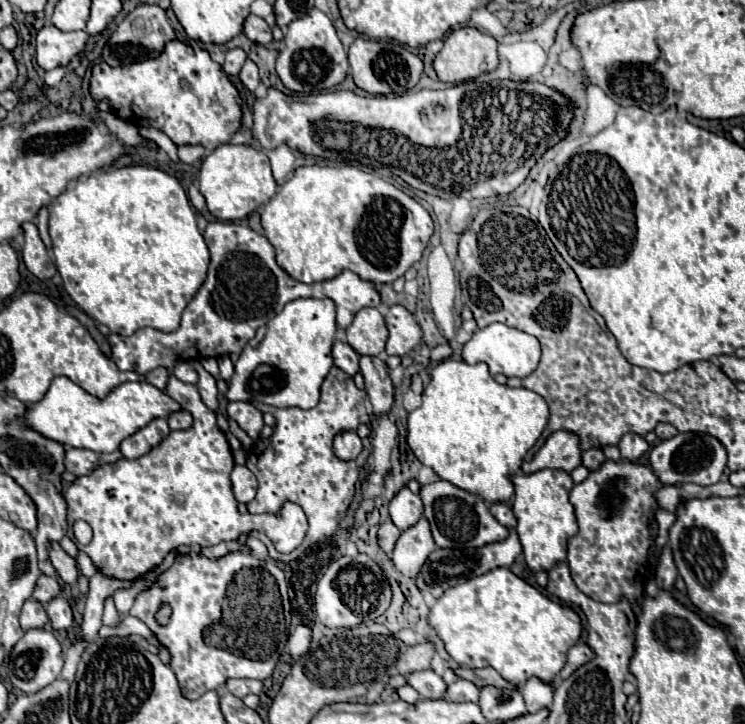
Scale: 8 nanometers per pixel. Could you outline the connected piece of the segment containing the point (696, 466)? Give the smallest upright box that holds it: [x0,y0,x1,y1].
[649,432,727,486]

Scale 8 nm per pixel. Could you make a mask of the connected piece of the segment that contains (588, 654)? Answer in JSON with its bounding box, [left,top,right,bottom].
[559,642,593,680]

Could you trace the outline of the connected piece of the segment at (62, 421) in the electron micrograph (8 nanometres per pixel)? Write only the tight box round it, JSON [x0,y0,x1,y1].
[25,376,183,452]

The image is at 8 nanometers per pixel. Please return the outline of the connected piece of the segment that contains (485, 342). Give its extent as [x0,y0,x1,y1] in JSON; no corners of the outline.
[463,322,541,378]

